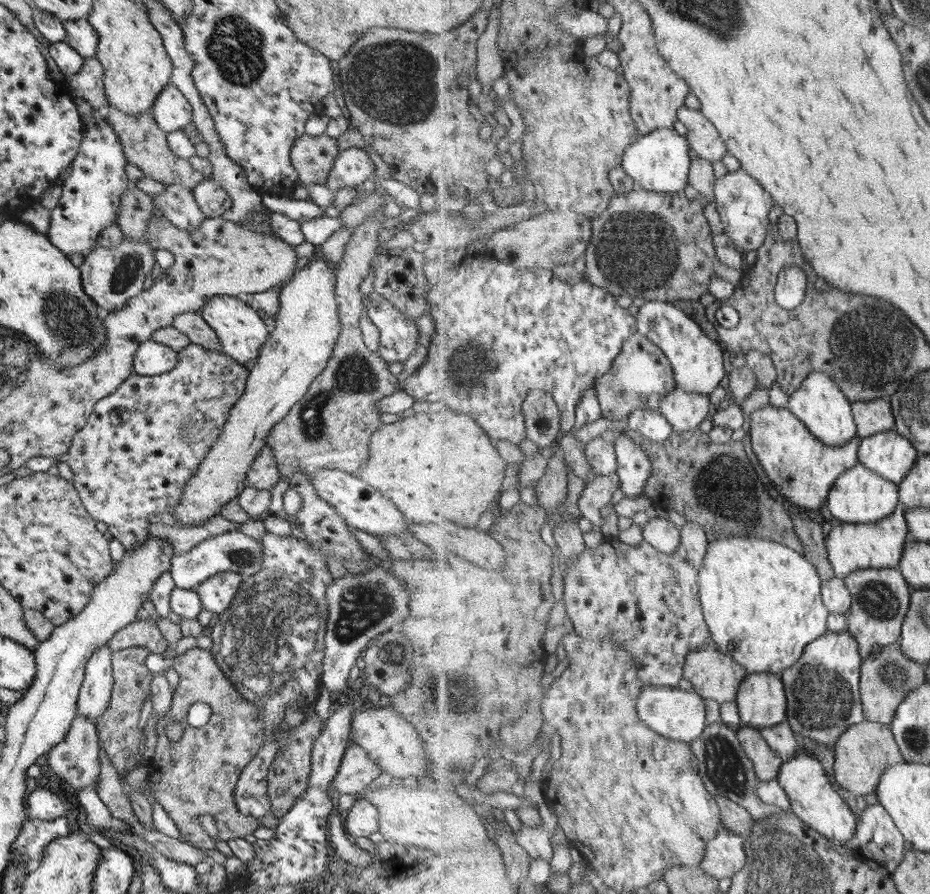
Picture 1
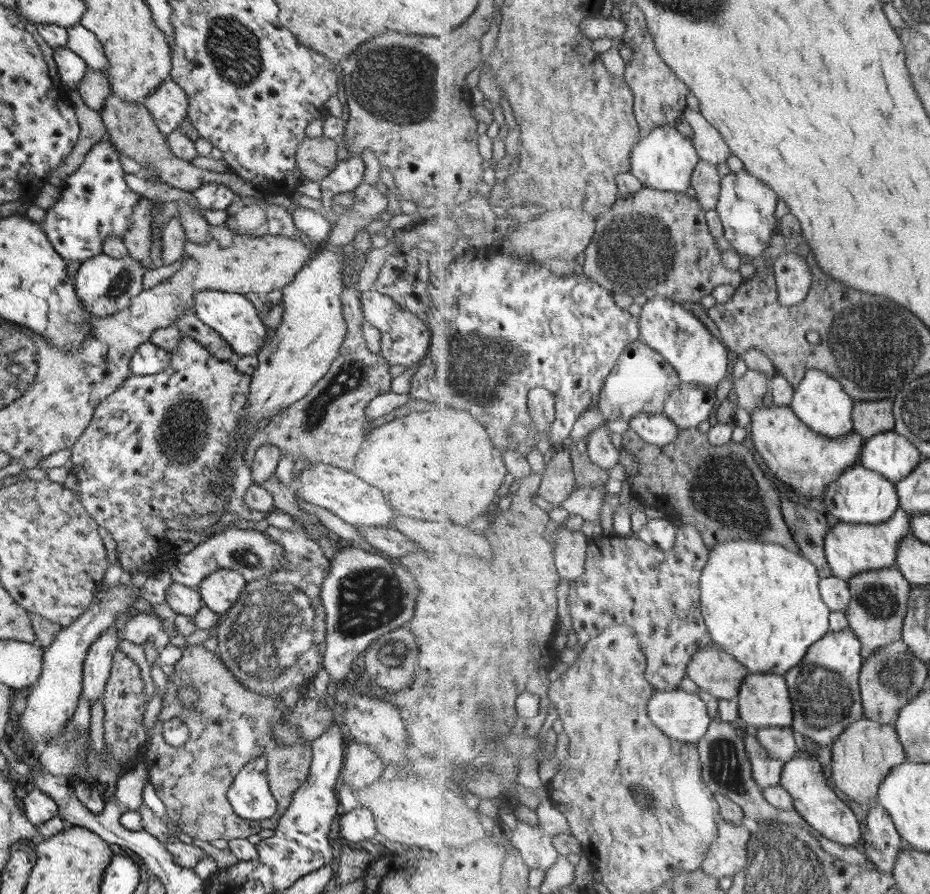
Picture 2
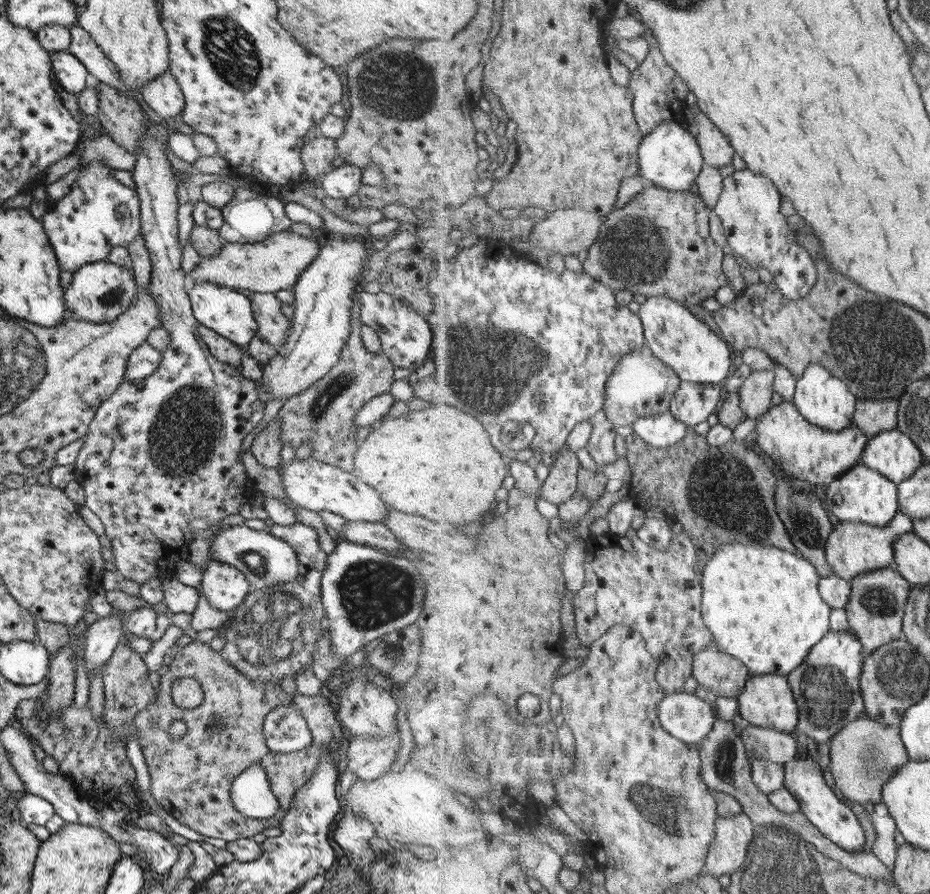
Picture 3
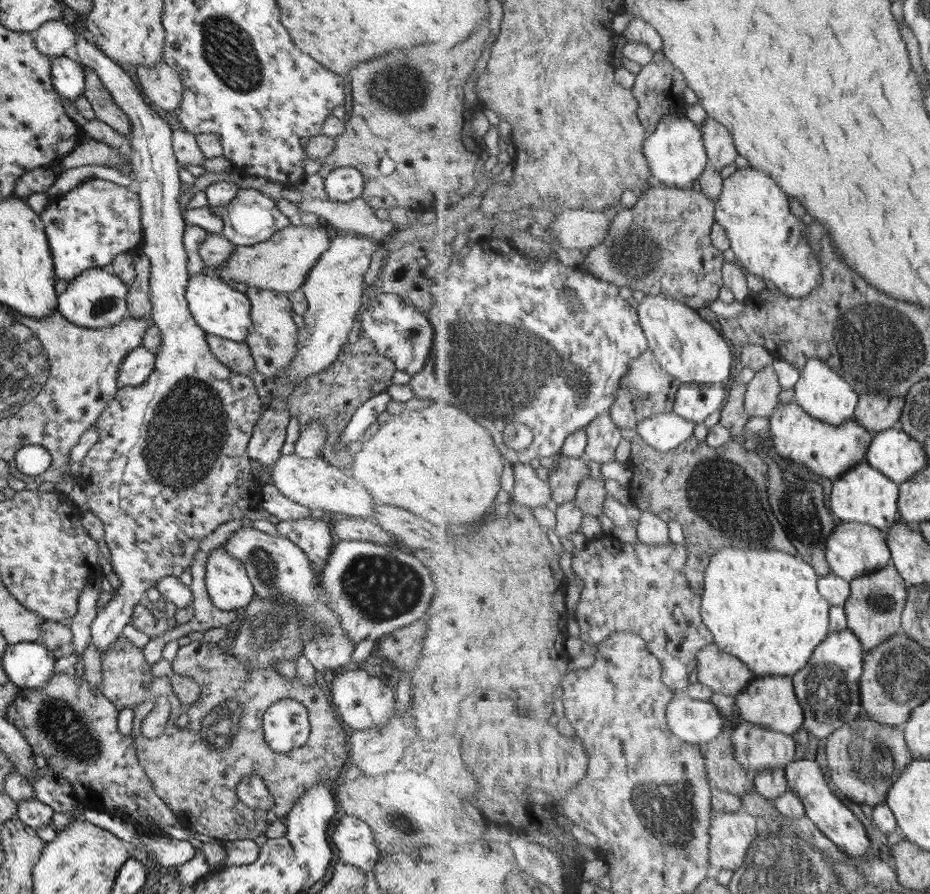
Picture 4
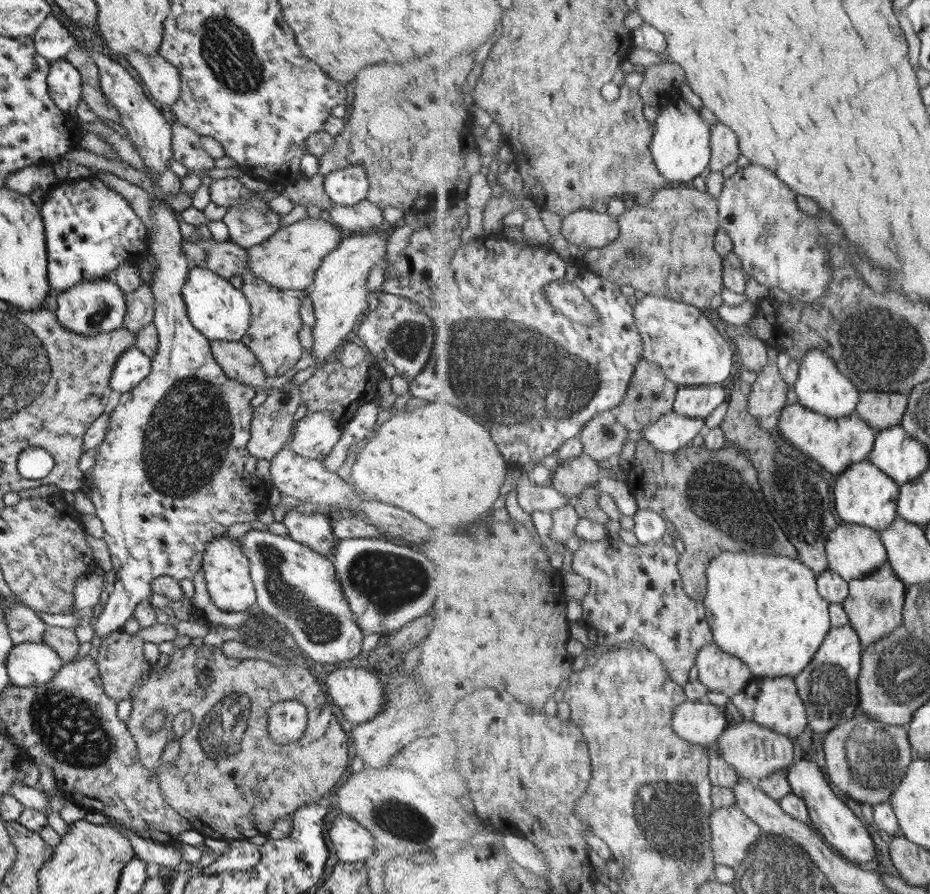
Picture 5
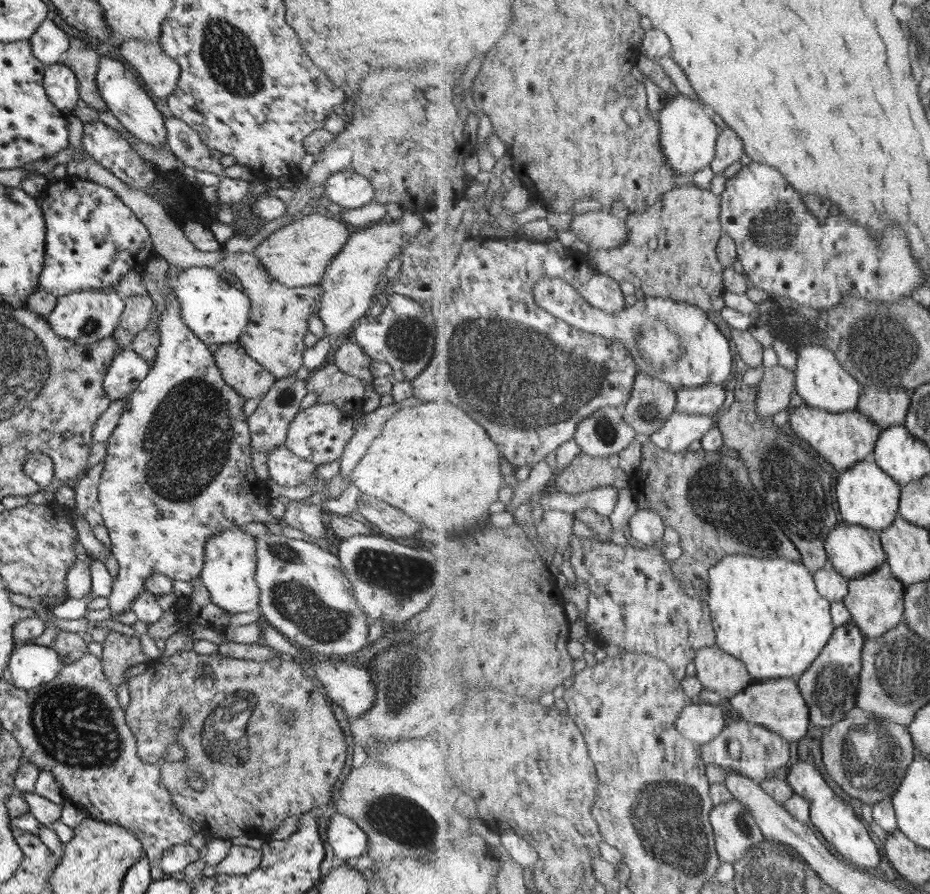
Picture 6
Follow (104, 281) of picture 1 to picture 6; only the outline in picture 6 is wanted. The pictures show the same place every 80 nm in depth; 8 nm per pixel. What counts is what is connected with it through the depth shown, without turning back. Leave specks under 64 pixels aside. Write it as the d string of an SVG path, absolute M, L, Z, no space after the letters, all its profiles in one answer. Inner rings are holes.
M113 288L78 290L67 295L57 296L53 310L45 316L45 319L57 336L83 347L83 345L93 344L93 342L110 336L117 328L123 307L123 297Z

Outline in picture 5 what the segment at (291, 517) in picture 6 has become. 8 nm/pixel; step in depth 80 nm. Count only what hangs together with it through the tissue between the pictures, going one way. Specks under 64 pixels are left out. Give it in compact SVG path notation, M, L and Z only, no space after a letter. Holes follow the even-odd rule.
M289 509L282 518L283 526L291 540L300 542L313 549L315 553L330 557L335 545L335 536L331 529L331 518L317 513L302 513Z

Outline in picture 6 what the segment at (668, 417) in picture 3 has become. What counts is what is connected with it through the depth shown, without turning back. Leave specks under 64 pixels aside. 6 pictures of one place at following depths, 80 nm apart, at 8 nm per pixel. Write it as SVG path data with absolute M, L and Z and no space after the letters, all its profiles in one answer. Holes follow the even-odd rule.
M675 412L661 428L650 437L657 447L672 453L687 450L695 440L702 440L715 426L715 418Z

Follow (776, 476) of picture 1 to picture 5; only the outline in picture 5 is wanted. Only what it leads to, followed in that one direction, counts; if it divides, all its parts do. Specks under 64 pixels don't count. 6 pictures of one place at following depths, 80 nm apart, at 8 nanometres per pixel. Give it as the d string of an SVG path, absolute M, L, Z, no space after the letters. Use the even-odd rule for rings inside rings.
M796 402L783 409L777 420L777 429L789 443L813 459L815 466L841 476L849 467L868 460L874 449L877 430L871 428L861 416L854 413L847 418L827 418Z

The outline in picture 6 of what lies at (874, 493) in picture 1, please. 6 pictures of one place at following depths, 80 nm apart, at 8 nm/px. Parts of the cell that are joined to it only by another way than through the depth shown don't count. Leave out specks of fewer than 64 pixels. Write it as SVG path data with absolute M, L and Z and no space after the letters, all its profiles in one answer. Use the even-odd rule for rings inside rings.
M872 458L854 464L840 476L836 484L836 502L844 522L866 526L879 532L895 522L900 512L901 486Z

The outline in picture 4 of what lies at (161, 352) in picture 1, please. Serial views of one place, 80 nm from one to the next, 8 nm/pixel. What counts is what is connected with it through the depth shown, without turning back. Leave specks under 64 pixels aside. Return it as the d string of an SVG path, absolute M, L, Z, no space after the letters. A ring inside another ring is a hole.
M140 345L127 352L117 372L117 386L140 386L155 368L155 354Z

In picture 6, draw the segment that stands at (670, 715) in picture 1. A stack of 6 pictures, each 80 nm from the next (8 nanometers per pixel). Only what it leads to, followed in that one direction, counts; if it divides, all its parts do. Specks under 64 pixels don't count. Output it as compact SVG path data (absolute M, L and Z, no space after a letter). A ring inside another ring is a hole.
M694 701L682 710L676 725L685 737L704 745L716 739L728 723L728 716L721 705Z

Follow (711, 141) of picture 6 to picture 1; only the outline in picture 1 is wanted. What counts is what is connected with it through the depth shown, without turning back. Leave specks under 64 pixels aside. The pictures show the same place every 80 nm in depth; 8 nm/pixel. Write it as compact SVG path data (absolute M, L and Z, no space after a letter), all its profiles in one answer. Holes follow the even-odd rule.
M662 128L641 136L637 142L627 148L623 168L635 179L639 188L655 192L682 192L689 186L689 168L691 168L691 146L687 136L681 136L674 129Z

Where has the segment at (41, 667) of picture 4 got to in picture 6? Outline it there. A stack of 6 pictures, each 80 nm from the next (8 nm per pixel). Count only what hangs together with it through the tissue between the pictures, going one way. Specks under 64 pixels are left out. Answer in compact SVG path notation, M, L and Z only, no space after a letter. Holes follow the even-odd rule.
M19 644L9 655L7 666L13 686L29 690L47 684L63 668L59 655L49 646Z

